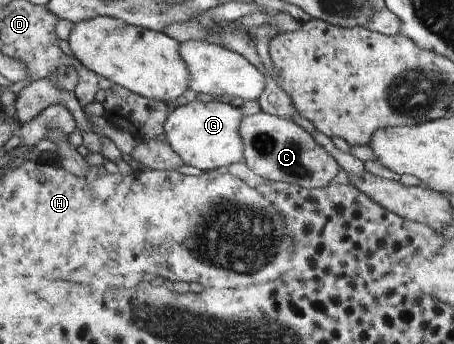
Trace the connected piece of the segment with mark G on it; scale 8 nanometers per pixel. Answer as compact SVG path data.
M190 101L179 107L172 107L165 122L167 142L180 154L186 165L192 165L202 171L216 171L222 166L229 167L231 164L245 161L245 140L241 135L241 124L244 117L240 108L232 104L219 101Z

